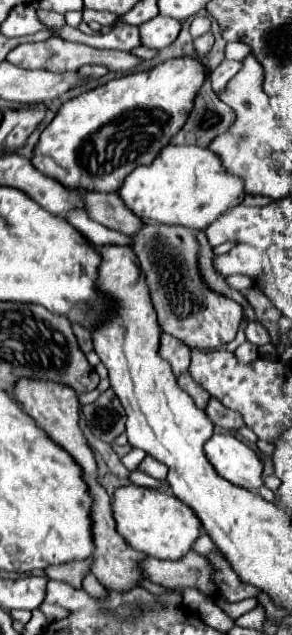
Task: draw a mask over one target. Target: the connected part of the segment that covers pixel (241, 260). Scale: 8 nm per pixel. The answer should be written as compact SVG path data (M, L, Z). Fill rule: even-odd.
M237 244L232 251L214 258L214 267L222 275L244 273L252 279L258 279L262 273L262 261L257 256L257 250L248 244Z

